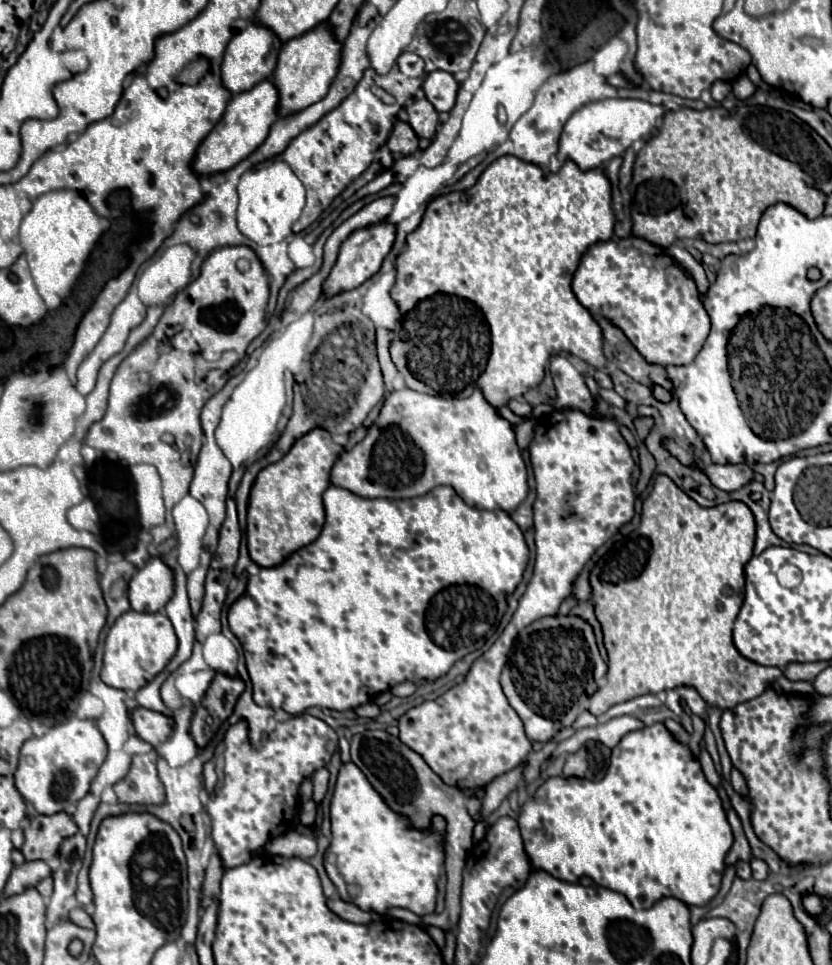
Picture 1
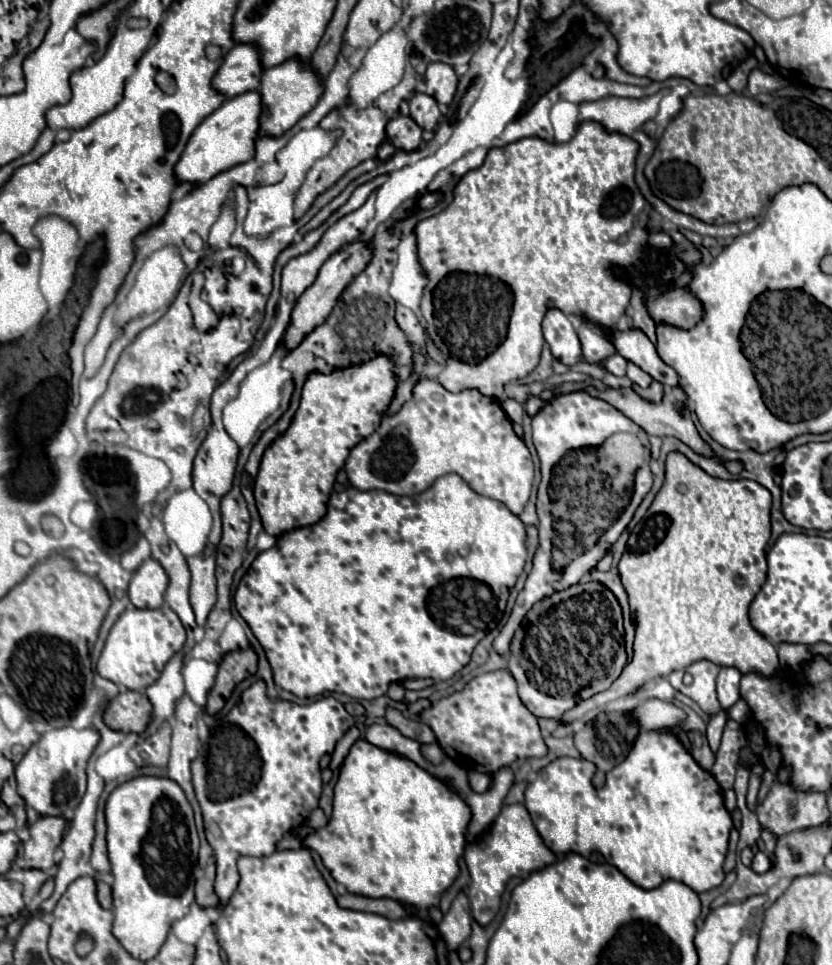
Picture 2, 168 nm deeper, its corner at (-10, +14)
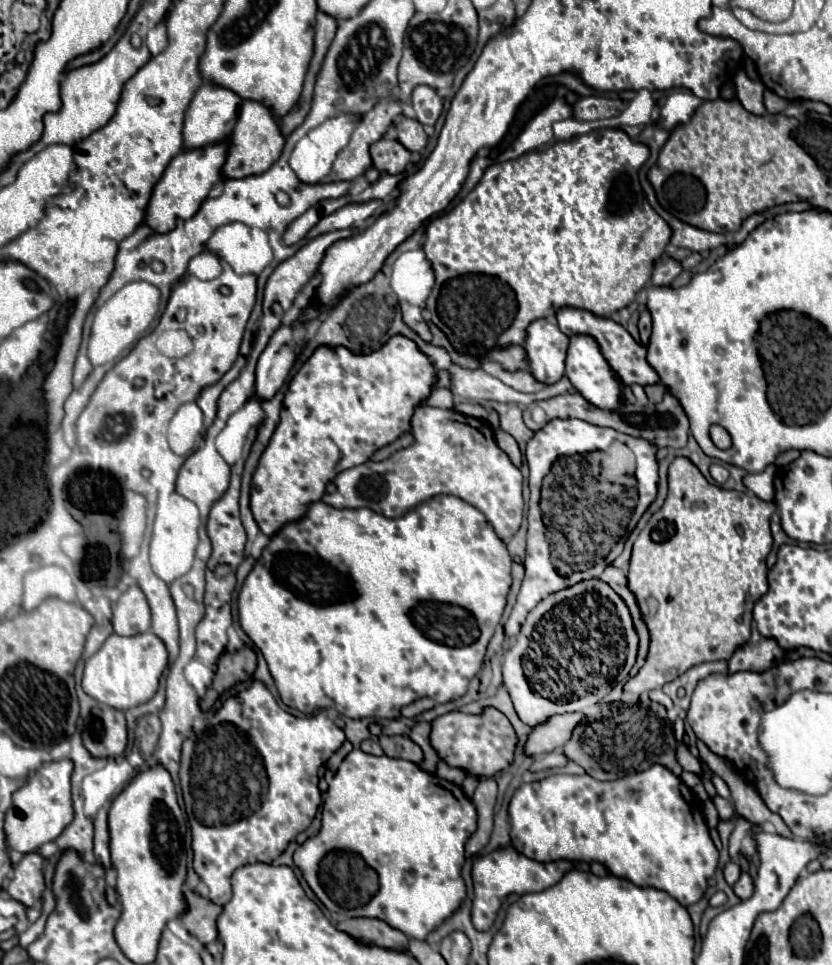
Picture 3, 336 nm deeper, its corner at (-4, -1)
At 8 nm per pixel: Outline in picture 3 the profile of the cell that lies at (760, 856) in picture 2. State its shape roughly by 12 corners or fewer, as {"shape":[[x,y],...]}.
{"shape":[[741,873],[733,891],[739,899],[749,899],[753,879]]}

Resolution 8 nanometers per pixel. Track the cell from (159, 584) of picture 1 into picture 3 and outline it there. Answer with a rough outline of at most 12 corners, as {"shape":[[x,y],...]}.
{"shape":[[137,585],[113,605],[113,631],[129,637],[151,627]]}

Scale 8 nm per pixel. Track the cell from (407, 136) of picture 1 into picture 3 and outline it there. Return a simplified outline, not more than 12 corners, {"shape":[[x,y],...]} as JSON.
{"shape":[[399,141],[371,145],[373,167],[401,175],[411,153]]}

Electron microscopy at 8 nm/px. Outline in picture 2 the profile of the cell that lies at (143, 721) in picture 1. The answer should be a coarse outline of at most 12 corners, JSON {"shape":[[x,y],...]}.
{"shape":[[123,690],[103,718],[113,730],[143,734],[153,706]]}

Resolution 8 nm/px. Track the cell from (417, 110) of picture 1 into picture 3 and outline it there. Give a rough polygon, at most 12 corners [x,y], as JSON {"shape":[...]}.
{"shape":[[405,117],[397,125],[397,141],[409,151],[427,145],[421,123]]}

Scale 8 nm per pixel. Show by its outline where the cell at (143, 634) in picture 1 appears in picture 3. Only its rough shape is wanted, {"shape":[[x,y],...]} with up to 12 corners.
{"shape":[[113,633],[81,687],[127,711],[159,687],[167,649],[153,633]]}

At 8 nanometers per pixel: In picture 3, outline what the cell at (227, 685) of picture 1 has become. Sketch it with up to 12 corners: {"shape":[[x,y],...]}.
{"shape":[[251,647],[223,653],[213,683],[199,701],[211,709],[223,691],[251,679],[257,657]]}

